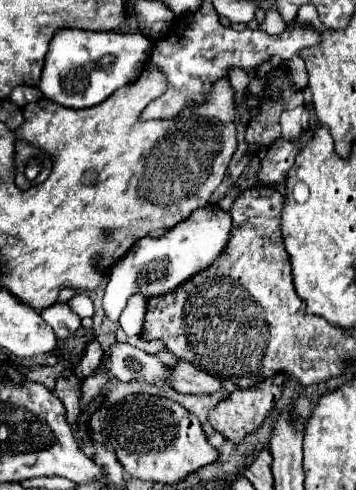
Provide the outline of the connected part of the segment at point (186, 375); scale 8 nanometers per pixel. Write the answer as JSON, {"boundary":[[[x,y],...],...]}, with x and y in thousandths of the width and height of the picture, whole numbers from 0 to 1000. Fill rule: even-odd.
{"boundary":[[[500,735],[478,751],[472,784],[494,800],[517,800],[517,804],[596,804],[618,796],[618,776],[545,751],[534,739],[517,739],[517,735]]]}

